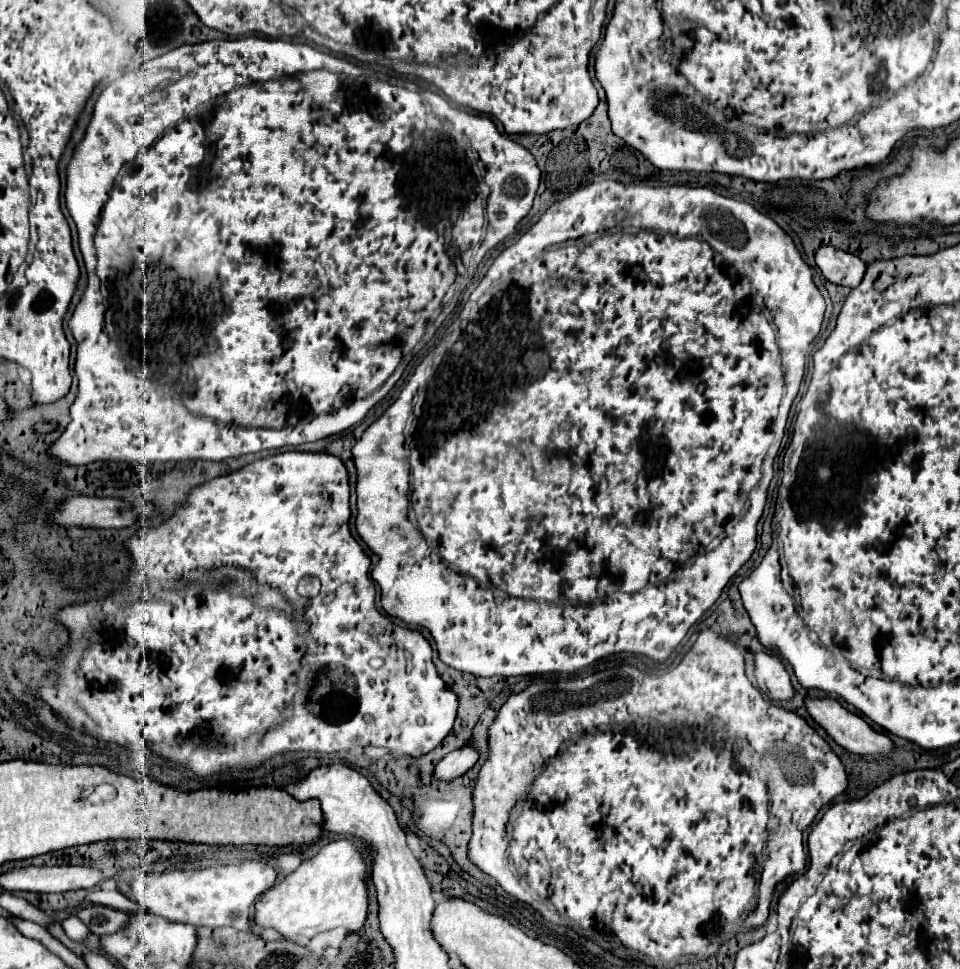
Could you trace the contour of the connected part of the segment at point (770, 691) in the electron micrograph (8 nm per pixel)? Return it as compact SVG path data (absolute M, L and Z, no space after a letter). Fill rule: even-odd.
M768 652L756 654L756 678L760 690L770 700L790 700L794 698L794 688L790 682L790 674L786 672L782 660Z

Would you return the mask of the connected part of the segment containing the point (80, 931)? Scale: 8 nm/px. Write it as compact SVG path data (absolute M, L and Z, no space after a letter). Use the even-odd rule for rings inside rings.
M78 916L66 918L66 920L62 922L62 926L64 926L64 930L66 930L66 934L68 934L70 940L74 940L74 942L78 942L78 944L86 944L86 940L88 940L88 936L90 936L90 930L86 928L86 924L84 924Z

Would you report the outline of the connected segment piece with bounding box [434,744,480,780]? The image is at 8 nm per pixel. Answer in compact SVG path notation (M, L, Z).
M462 746L450 754L446 754L438 766L436 766L436 772L434 776L436 778L442 778L442 780L452 780L456 776L462 776L464 772L468 772L476 762L478 762L480 754L474 746Z

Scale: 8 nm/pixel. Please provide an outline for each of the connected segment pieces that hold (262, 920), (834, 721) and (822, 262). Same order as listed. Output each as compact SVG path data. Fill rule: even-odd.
M340 838L332 840L322 850L312 856L310 860L304 860L298 870L288 874L280 884L272 886L258 902L256 902L256 916L254 920L260 926L274 928L280 932L282 938L294 940L294 938L312 938L324 930L332 928L348 928L352 932L360 932L360 936L366 940L362 934L362 926L368 914L368 892L366 892L366 874L370 868L370 850L364 848L364 844L352 840L352 838Z
M806 700L806 708L814 722L852 754L880 754L894 748L886 734L874 732L860 716L846 712L836 700Z
M820 246L816 250L816 264L826 280L848 288L858 286L866 272L866 264L858 256L834 246Z

